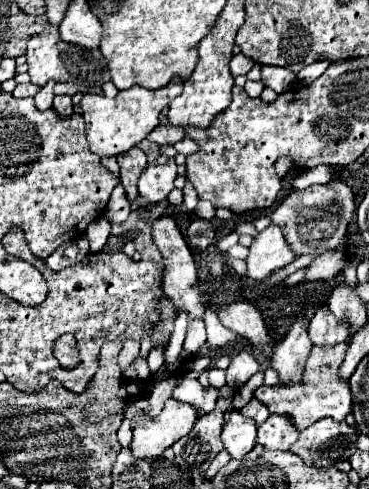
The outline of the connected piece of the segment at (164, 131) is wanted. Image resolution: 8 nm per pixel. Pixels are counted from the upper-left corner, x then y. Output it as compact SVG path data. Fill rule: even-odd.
M161 114L160 124L152 130L152 134L148 134L148 140L156 146L172 146L180 142L184 136L186 136L184 130L176 130L176 126L168 126L168 120Z

